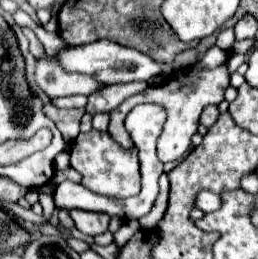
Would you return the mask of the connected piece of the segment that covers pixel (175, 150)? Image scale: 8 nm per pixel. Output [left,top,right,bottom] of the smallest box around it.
[108,46,230,162]

